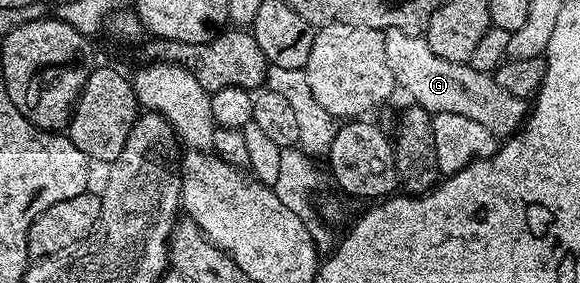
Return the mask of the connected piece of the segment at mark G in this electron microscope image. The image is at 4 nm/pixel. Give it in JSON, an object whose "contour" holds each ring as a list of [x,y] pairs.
{"contour":[[[387,30],[384,35],[384,53],[388,57],[388,67],[392,69],[392,77],[399,88],[402,87],[411,95],[413,102],[431,113],[460,113],[460,117],[472,117],[472,121],[480,121],[484,129],[492,129],[499,137],[510,137],[523,126],[528,113],[527,100],[509,95],[500,85],[496,85],[493,74],[477,71],[470,63],[453,63],[444,61],[444,57],[436,57],[422,35],[406,35],[402,31]]]}

